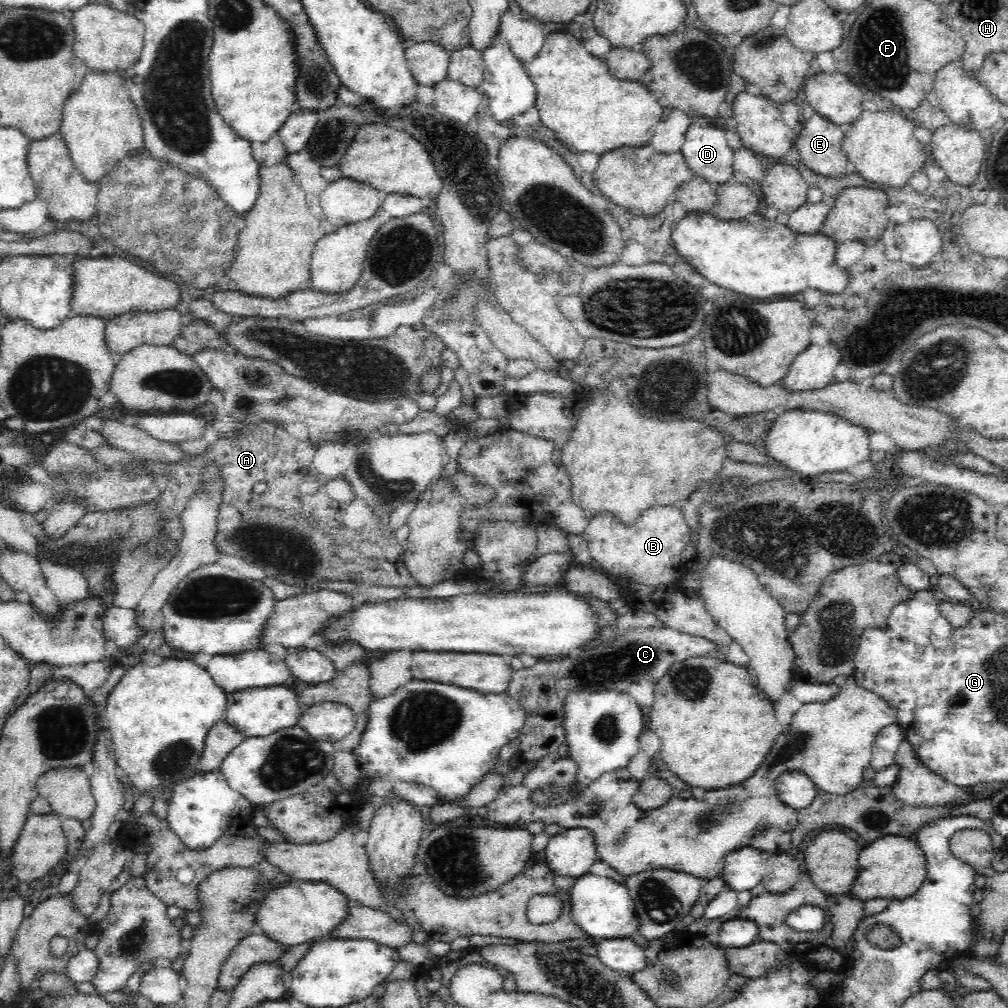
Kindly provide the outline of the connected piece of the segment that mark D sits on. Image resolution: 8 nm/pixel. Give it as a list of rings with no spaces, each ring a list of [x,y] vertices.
[[[692,123],[686,131],[681,153],[696,177],[720,185],[733,178],[734,151],[731,147],[726,131],[720,126]]]

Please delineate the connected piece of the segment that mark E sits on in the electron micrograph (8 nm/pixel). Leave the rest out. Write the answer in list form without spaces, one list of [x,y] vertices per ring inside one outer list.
[[[818,113],[813,114],[810,120],[804,122],[802,132],[794,142],[801,163],[821,177],[844,176],[849,161],[842,150],[844,136],[840,126]]]

